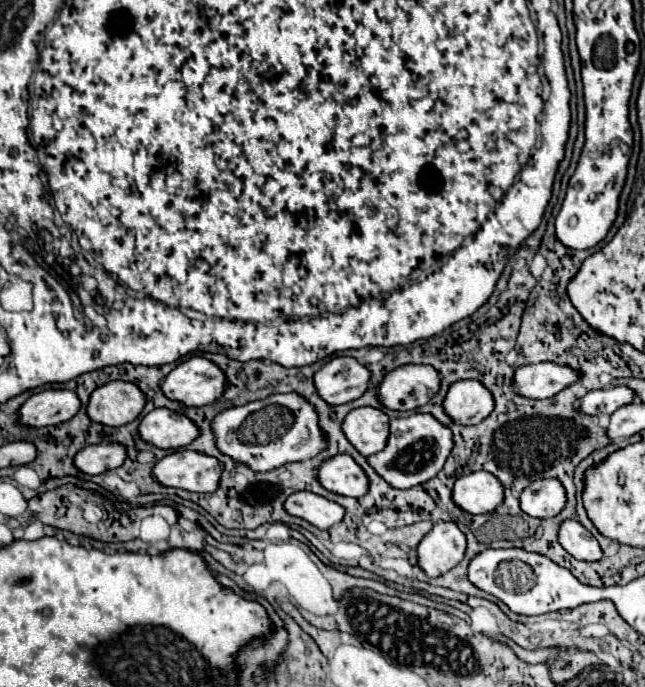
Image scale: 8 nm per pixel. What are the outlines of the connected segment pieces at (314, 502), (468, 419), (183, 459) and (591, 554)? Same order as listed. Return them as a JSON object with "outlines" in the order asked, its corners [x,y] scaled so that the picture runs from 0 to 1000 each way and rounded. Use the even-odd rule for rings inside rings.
{"outlines":[[[[454,716],[454,722],[442,728],[442,742],[451,751],[470,754],[498,771],[507,771],[516,763],[529,760],[535,748],[532,737],[526,737],[522,731],[510,731],[485,716]]],[[[712,553],[699,559],[687,582],[687,597],[702,614],[715,620],[743,617],[764,597],[764,576],[740,553]]],[[[278,655],[240,672],[237,696],[250,707],[268,707],[315,719],[336,713],[343,684],[346,678],[336,667],[296,655]]],[[[882,754],[867,769],[867,792],[895,815],[929,815],[932,798],[926,786],[895,757]]]]}

